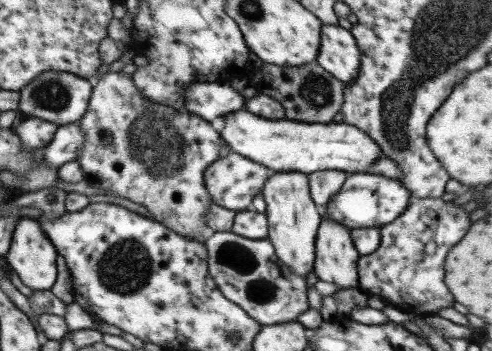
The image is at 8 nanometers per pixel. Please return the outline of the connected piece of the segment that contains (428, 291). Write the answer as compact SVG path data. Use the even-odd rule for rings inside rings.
M411 198L406 209L389 224L378 227L380 232L379 246L368 255L360 255L356 262L357 287L368 296L377 295L388 300L393 308L407 314L435 314L439 308L447 308L453 304L453 296L443 284L443 260L447 250L459 242L469 228L467 214L461 208L451 206L449 202L441 202L437 198Z

